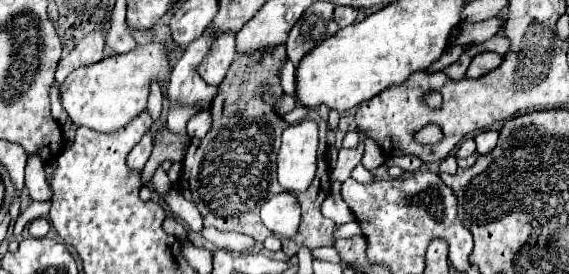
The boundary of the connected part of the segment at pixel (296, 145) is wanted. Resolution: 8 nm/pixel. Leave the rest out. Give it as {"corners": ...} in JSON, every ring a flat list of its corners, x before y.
{"corners":[[303,120,283,132,277,174,287,192,307,192,317,170,317,124]]}

